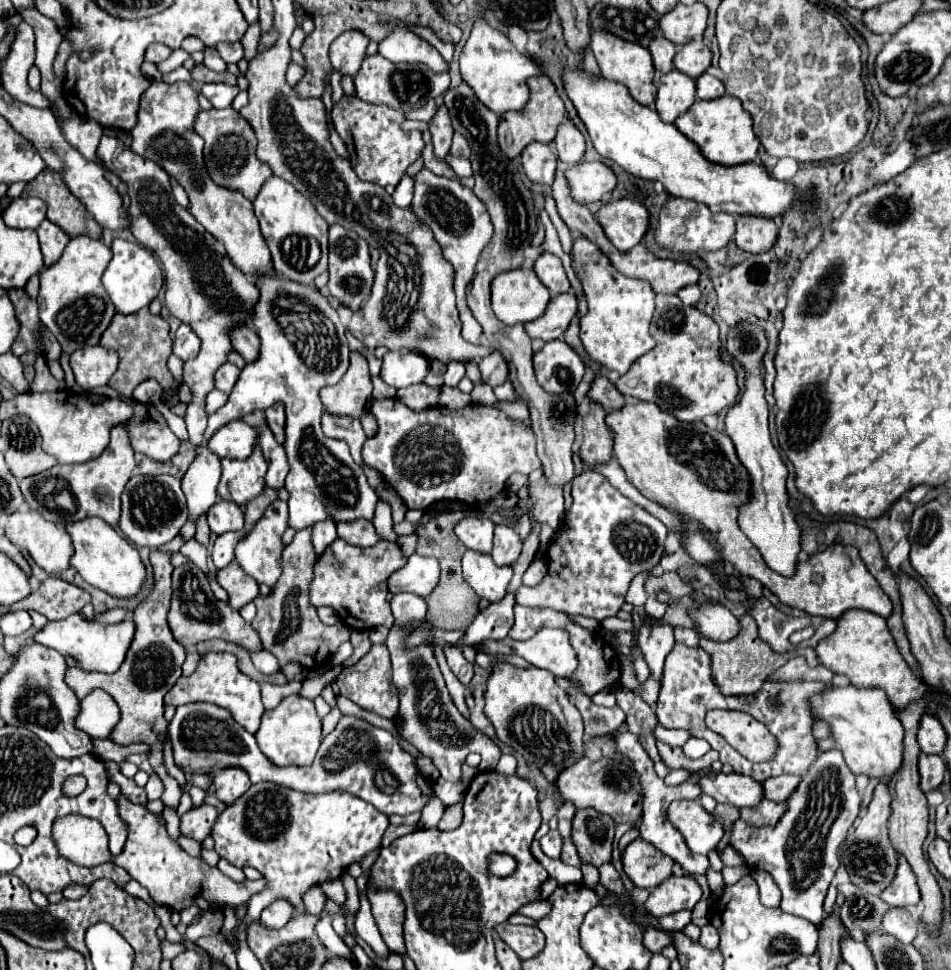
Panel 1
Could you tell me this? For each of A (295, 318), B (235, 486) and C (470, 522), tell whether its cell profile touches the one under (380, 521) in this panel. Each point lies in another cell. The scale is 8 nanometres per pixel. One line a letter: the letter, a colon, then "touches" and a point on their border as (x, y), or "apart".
A: touches (375, 508)
B: apart
C: apart

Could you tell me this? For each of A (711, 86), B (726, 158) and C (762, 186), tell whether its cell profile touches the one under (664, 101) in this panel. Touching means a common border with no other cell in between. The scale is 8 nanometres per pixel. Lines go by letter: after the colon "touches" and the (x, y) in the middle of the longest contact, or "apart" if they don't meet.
A: touches (695, 88)
B: touches (678, 116)
C: touches (661, 118)

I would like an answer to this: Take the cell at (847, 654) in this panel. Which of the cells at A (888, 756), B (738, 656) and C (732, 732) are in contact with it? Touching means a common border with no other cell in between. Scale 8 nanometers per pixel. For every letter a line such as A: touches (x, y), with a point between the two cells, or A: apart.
A: touches (878, 688)
B: touches (817, 656)
C: apart

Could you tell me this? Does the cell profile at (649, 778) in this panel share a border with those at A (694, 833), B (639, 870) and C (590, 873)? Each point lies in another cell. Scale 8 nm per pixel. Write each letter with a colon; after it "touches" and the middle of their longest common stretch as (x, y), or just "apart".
A: touches (678, 829)
B: touches (657, 848)
C: apart

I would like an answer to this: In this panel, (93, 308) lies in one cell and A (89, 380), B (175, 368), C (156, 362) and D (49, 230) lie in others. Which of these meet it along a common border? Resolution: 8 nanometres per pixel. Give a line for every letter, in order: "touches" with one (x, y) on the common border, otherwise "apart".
A: touches (83, 348)
B: apart
C: touches (108, 327)
D: touches (60, 255)

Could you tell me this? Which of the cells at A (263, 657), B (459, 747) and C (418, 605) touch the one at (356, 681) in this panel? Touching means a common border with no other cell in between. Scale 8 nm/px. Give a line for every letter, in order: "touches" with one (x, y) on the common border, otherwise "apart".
A: apart
B: touches (391, 678)
C: apart

